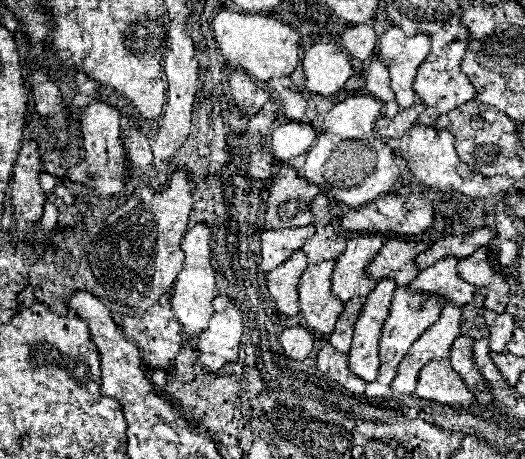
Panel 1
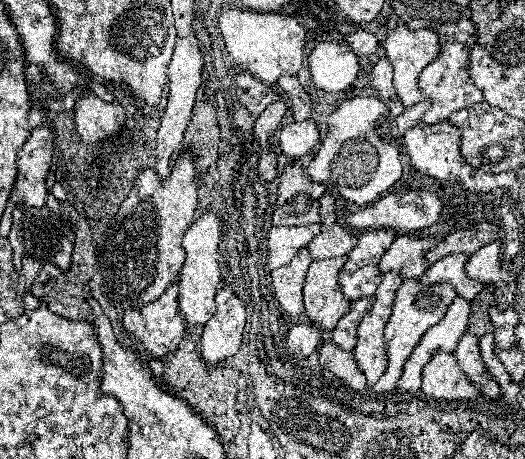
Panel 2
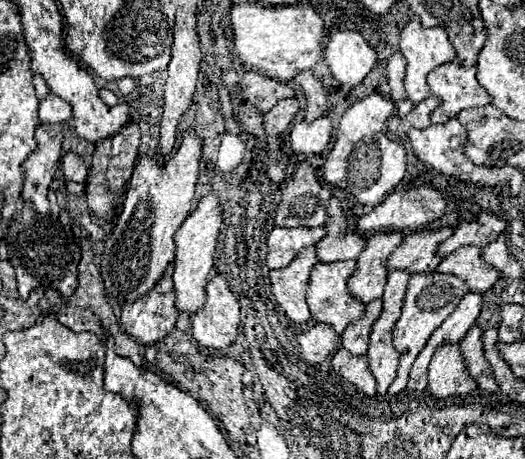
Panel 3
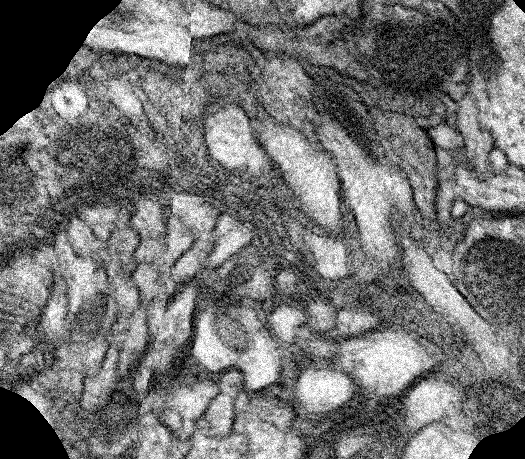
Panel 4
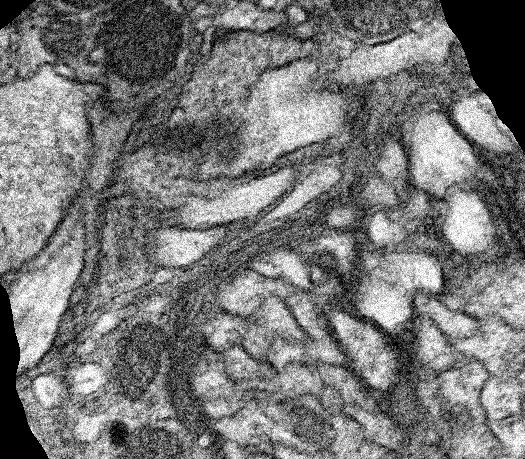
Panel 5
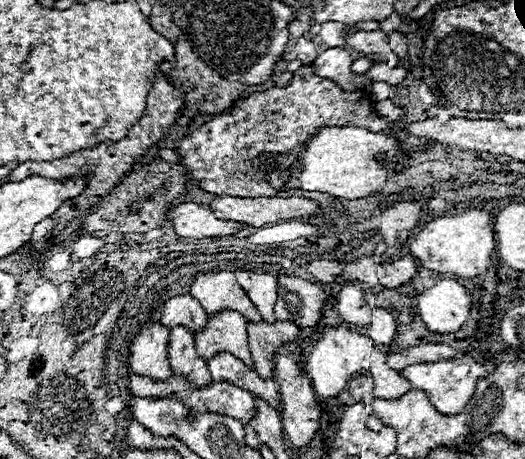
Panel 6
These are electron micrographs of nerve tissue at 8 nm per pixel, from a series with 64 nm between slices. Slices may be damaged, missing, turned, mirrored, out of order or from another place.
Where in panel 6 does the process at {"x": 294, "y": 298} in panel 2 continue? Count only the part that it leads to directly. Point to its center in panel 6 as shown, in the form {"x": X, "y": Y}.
{"x": 213, "y": 291}

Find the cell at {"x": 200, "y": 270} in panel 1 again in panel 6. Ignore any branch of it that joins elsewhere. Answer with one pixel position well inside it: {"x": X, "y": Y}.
{"x": 257, "y": 212}

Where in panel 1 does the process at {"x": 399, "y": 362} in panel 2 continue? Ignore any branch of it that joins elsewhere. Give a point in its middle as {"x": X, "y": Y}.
{"x": 411, "y": 315}

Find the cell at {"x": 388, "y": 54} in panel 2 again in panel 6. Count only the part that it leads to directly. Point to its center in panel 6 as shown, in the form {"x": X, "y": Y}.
{"x": 450, "y": 382}

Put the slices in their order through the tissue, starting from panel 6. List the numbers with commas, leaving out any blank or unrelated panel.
6, 5, 4, 3, 2, 1

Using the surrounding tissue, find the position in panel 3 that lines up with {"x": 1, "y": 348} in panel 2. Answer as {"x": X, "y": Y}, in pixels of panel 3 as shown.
{"x": 7, "y": 356}

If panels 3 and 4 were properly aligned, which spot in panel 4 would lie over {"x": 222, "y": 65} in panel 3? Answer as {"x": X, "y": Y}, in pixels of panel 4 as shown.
{"x": 404, "y": 312}

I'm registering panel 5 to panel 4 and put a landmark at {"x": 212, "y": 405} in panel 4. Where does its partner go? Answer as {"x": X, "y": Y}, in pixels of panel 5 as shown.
{"x": 439, "y": 324}

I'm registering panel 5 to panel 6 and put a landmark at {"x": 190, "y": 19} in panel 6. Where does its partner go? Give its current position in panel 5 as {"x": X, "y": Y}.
{"x": 108, "y": 53}

